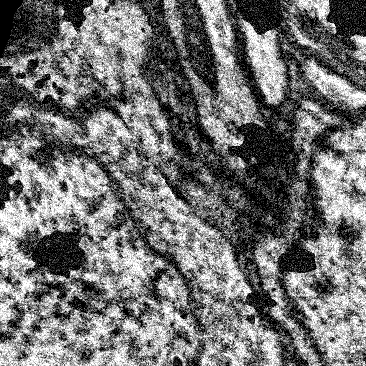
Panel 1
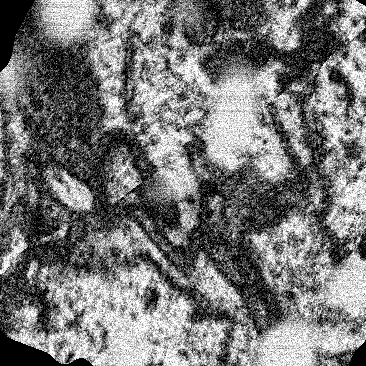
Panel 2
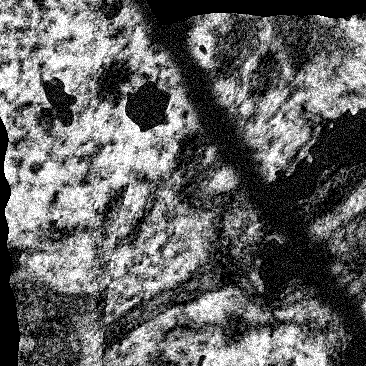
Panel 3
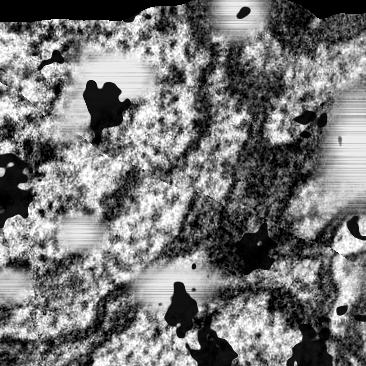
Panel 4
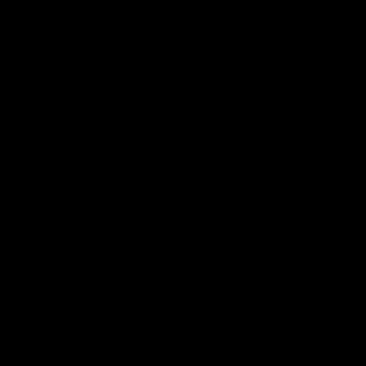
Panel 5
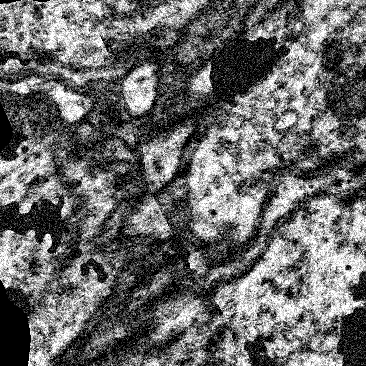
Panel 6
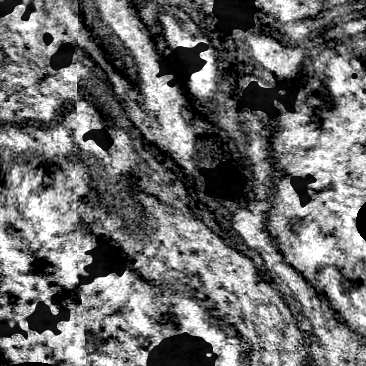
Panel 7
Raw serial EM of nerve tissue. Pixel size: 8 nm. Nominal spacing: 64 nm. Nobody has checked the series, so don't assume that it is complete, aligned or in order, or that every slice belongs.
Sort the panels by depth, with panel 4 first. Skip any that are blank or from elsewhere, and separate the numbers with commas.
4, 1, 7, 3, 2, 6

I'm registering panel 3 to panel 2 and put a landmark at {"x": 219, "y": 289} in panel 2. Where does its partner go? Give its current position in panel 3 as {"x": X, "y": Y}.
{"x": 205, "y": 316}

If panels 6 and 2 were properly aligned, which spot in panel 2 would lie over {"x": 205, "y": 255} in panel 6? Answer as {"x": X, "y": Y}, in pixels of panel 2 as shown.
{"x": 291, "y": 222}

